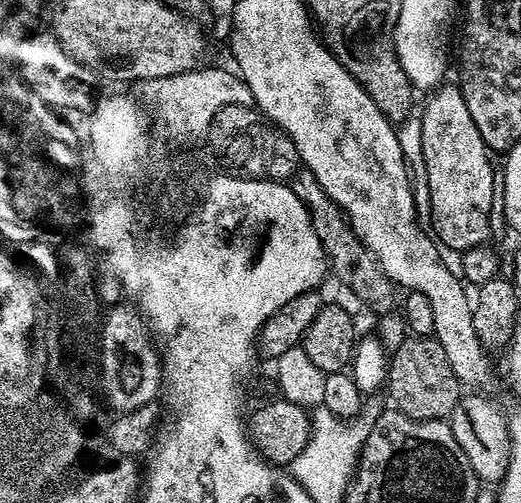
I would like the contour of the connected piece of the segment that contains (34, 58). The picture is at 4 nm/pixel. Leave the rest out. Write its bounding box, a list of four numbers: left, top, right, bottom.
[17,34,95,112]

